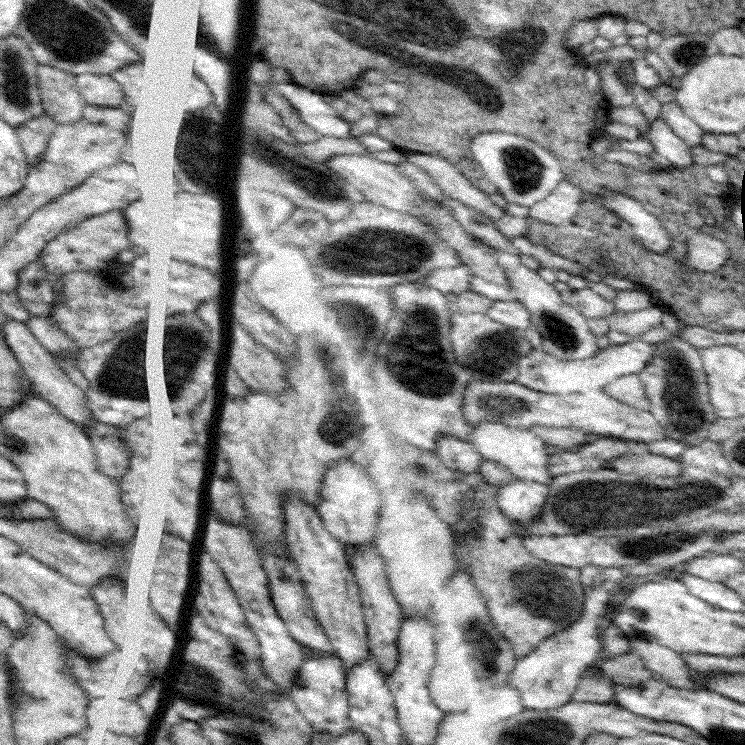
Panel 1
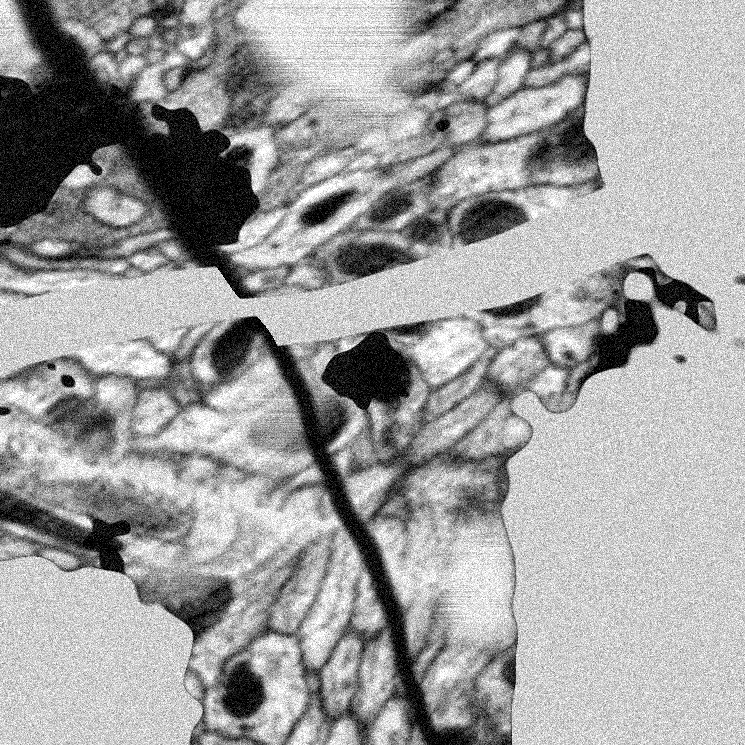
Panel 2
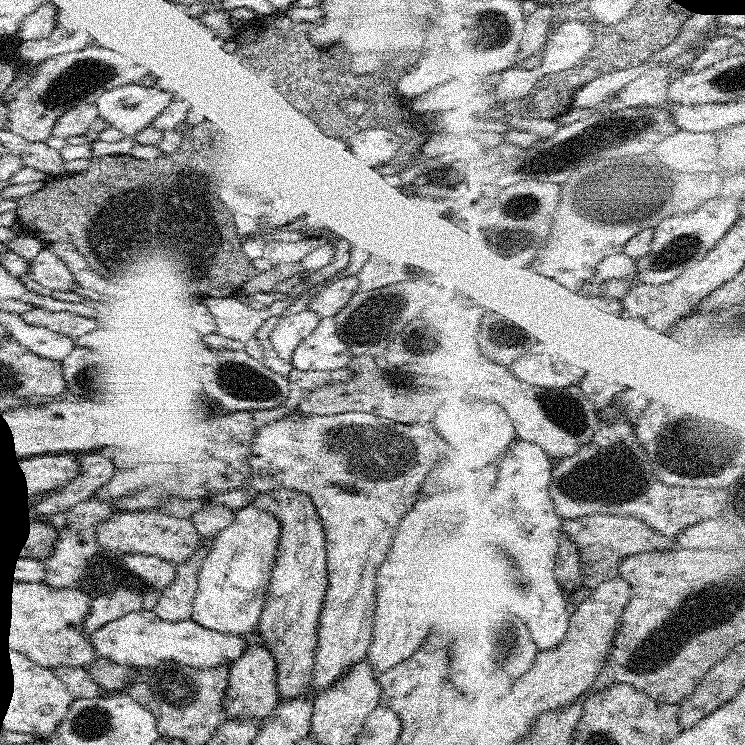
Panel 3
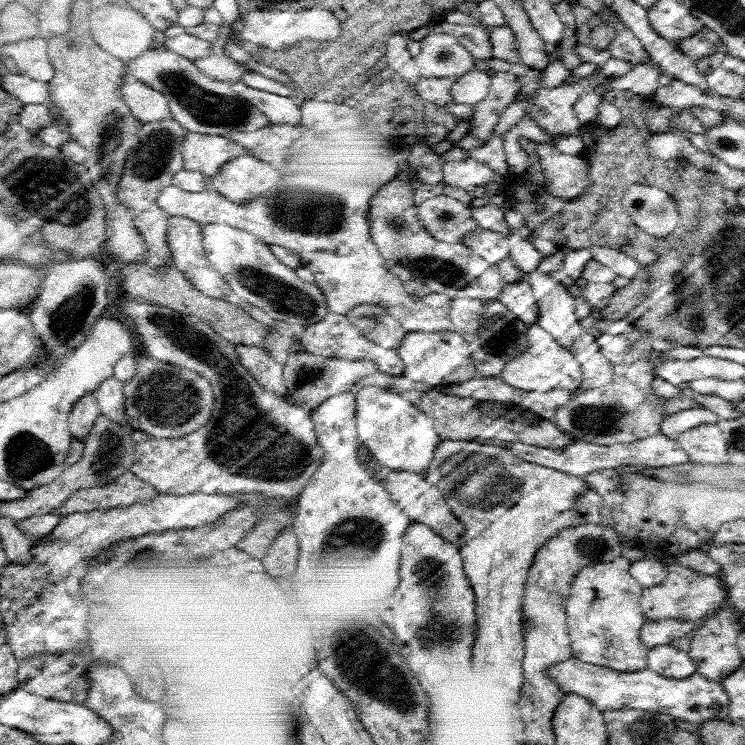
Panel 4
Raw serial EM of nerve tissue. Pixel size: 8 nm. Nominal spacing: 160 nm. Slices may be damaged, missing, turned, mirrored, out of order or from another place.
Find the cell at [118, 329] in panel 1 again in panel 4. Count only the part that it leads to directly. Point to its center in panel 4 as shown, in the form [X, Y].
[334, 336]

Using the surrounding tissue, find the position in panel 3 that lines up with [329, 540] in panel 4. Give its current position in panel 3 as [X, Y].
[522, 560]

